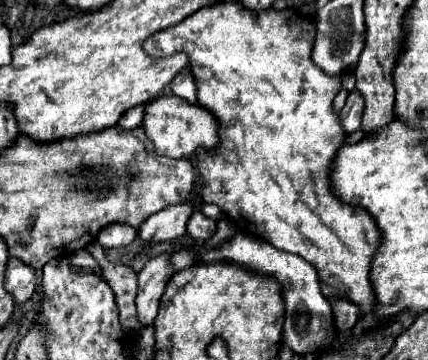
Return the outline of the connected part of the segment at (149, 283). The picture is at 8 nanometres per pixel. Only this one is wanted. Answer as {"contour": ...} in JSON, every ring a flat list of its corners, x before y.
{"contour":[[171,255,149,259,139,273,139,293,135,305,137,305,137,321,141,325,151,325,157,317,159,299,165,291,169,277,175,273,173,267,169,265,169,257]]}

